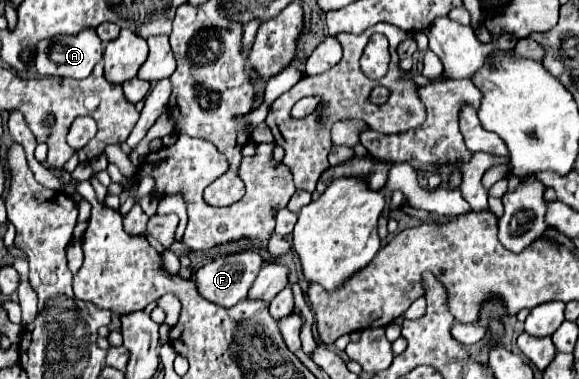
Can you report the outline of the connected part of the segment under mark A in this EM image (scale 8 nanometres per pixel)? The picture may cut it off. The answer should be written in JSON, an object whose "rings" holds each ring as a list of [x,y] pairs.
{"rings":[[[83,28],[75,36],[53,36],[47,40],[41,40],[31,52],[23,50],[19,56],[23,62],[33,62],[33,68],[39,76],[61,76],[61,78],[75,78],[83,80],[91,74],[95,64],[103,58],[103,46],[95,32],[95,28]]]}

